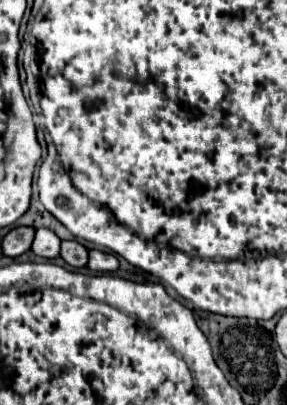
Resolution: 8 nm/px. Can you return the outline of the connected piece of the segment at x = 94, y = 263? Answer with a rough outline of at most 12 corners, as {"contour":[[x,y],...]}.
{"contour":[[90,251],[88,267],[98,273],[118,269],[112,253]]}

